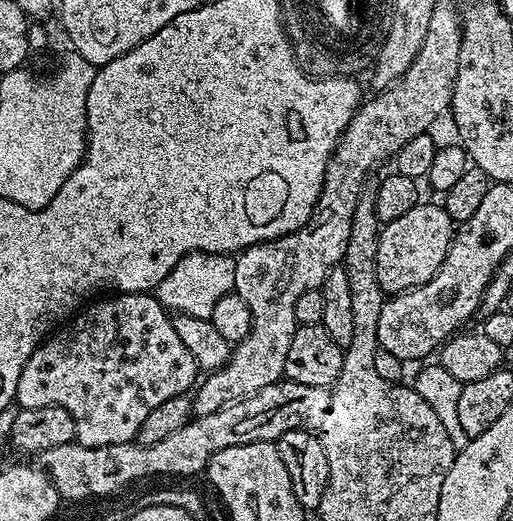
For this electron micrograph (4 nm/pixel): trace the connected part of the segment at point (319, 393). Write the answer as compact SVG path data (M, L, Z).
M282 378L239 402L215 410L215 414L193 416L182 428L175 430L175 434L155 442L155 446L130 442L88 448L74 442L40 453L39 460L53 479L62 501L109 496L144 476L193 476L196 472L204 473L209 467L209 459L219 454L219 450L227 450L227 446L268 440L276 442L280 436L287 434L287 430L296 428L320 429L329 409L329 393L329 388L303 386Z

